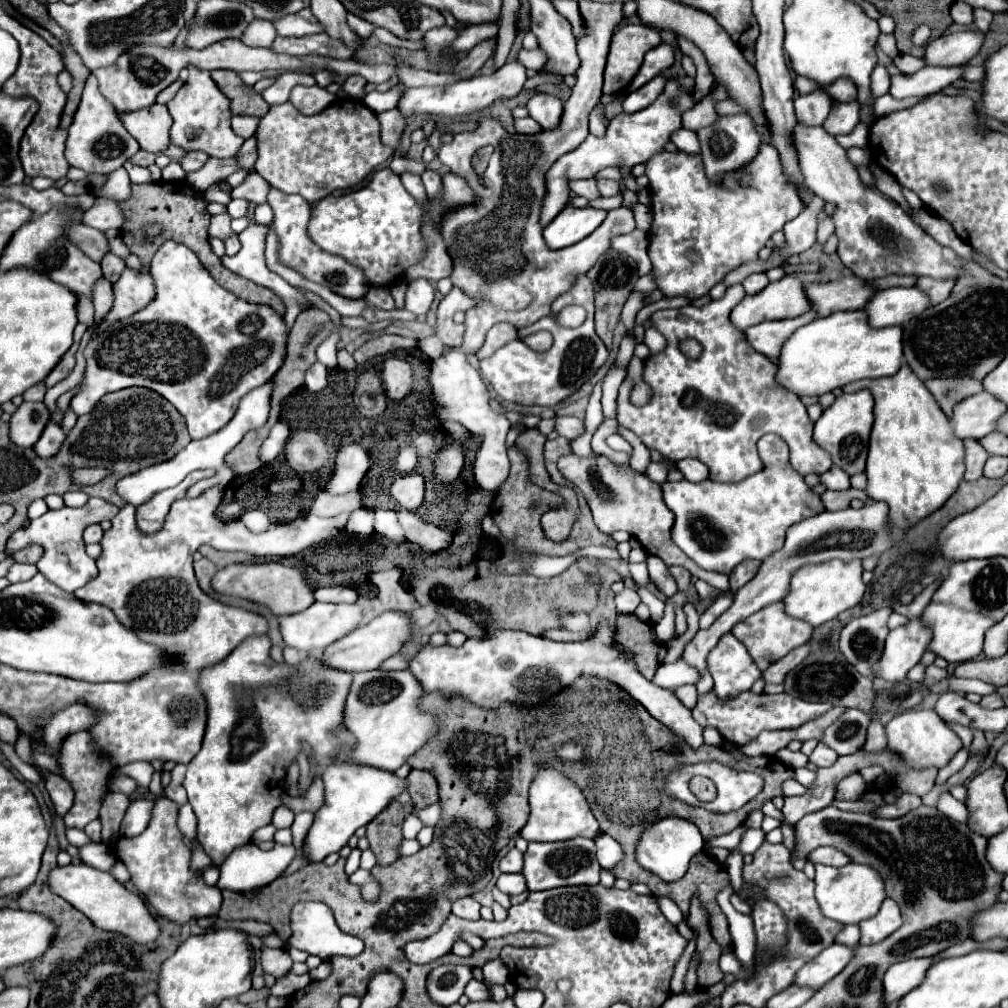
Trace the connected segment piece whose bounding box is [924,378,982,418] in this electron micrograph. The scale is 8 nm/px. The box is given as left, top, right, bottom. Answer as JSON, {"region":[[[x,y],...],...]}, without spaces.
{"region":[[[932,378],[932,382],[924,382],[924,386],[948,418],[952,418],[952,408],[958,402],[982,392],[982,380],[976,378]]]}

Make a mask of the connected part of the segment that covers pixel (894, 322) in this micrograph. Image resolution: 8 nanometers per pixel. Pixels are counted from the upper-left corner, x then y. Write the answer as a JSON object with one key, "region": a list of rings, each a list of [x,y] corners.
{"region":[[[914,286],[914,288],[880,290],[864,306],[864,310],[868,312],[870,324],[874,328],[886,328],[900,326],[910,318],[922,314],[930,306],[932,306],[930,298]]]}

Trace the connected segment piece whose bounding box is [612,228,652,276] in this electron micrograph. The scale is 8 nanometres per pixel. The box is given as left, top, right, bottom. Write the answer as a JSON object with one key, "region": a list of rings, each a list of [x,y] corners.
{"region":[[[636,228],[630,234],[616,236],[612,240],[612,248],[618,250],[618,252],[624,252],[626,256],[630,256],[636,262],[638,276],[644,276],[644,274],[648,274],[652,270],[650,258],[646,254],[646,250],[648,250],[648,234],[644,230],[638,230]]]}

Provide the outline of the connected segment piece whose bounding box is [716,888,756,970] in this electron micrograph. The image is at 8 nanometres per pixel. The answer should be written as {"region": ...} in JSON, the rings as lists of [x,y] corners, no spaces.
{"region":[[[726,888],[724,892],[720,892],[717,896],[720,902],[720,908],[724,910],[724,914],[728,916],[730,922],[730,934],[734,940],[734,954],[740,962],[740,966],[744,970],[754,968],[754,950],[756,950],[756,934],[754,934],[754,926],[752,926],[752,918],[750,916],[742,916],[736,910],[732,910],[732,904],[728,898],[732,896],[732,888]]]}

